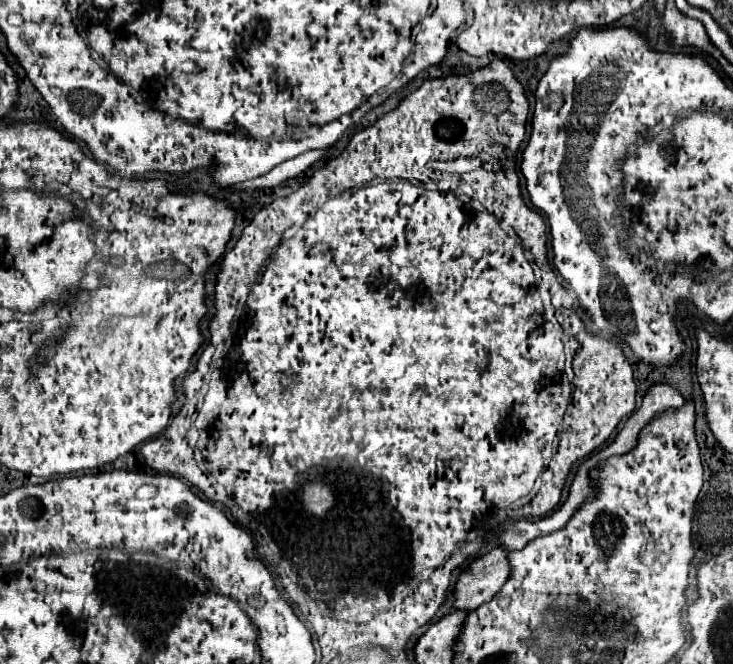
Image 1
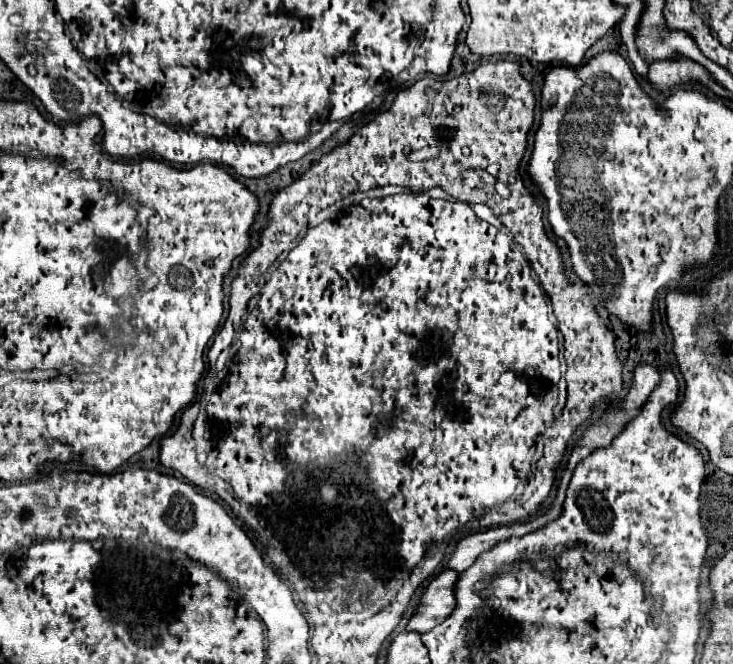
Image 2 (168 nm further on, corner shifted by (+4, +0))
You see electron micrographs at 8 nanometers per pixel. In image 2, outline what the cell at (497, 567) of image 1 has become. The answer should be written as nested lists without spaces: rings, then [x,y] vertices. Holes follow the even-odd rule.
[[[453,571],[439,573],[425,587],[421,601],[419,601],[413,617],[409,619],[405,631],[425,633],[429,629],[433,629],[435,625],[443,623],[455,607],[455,599],[453,599],[453,591],[451,591],[455,581],[457,581],[457,575],[453,575]]]

